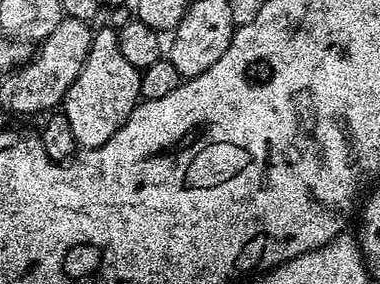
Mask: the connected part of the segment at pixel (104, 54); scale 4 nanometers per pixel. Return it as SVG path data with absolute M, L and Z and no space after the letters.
M104 26L92 36L90 52L78 80L70 84L62 103L62 113L70 120L70 129L74 131L77 147L91 148L106 144L118 128L130 116L130 112L141 101L140 71L122 56L120 35L115 29Z

